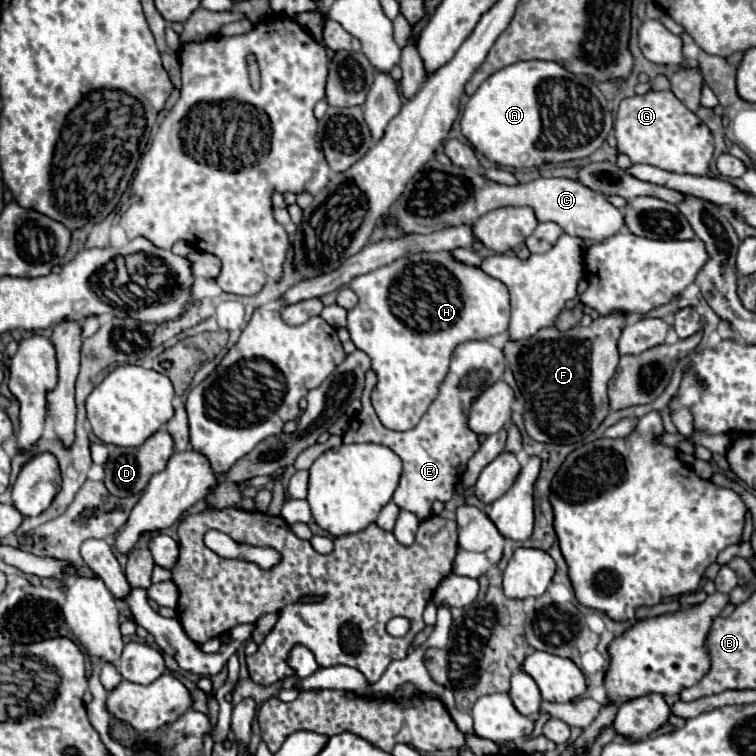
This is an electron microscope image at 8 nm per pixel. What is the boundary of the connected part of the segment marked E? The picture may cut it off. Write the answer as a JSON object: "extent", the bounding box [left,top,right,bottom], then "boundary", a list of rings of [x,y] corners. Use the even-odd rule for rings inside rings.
{"extent":[344,340,504,520],"boundary":[[[488,340],[480,342],[464,342],[460,344],[452,354],[452,364],[446,380],[440,386],[438,398],[430,404],[428,412],[422,416],[422,420],[408,432],[392,432],[384,434],[384,428],[378,426],[376,412],[370,404],[370,392],[376,386],[376,374],[370,370],[366,374],[366,388],[362,394],[362,410],[350,422],[348,432],[344,434],[344,444],[352,442],[374,442],[384,444],[390,450],[394,450],[402,458],[402,476],[398,482],[398,488],[392,496],[392,500],[412,514],[416,514],[418,520],[426,520],[432,510],[434,500],[450,500],[454,494],[454,486],[462,472],[466,470],[466,462],[474,456],[474,452],[480,448],[478,436],[466,426],[468,410],[472,400],[500,380],[504,372],[504,354],[500,348],[492,346]],[[460,466],[460,472],[458,472]]]}

